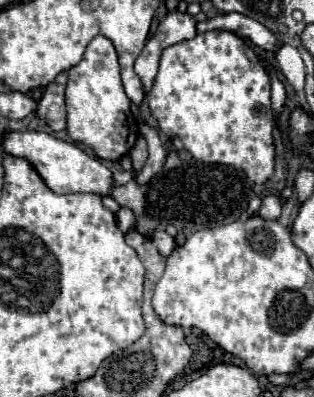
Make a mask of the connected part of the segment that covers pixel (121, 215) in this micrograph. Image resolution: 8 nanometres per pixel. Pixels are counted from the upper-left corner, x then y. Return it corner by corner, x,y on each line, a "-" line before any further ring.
120,208
120,212
116,214
118,218
118,226
122,232
132,232
134,230
134,214
128,210
128,208

